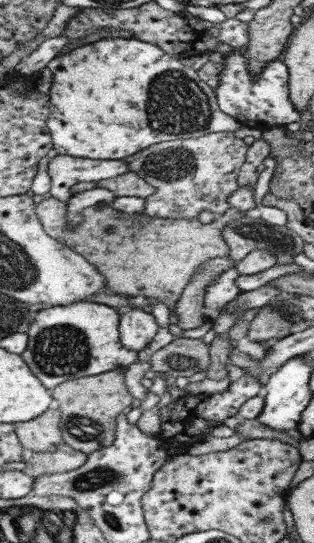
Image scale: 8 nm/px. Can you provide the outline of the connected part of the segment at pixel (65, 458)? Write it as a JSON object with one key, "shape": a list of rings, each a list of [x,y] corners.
{"shape":[[[66,444],[56,446],[52,452],[32,452],[32,450],[22,450],[22,461],[26,462],[26,467],[32,468],[32,478],[40,477],[44,473],[58,473],[74,470],[86,460],[86,453],[74,450]]]}

